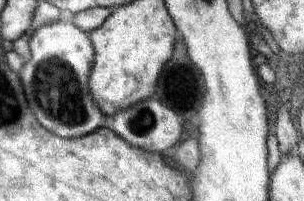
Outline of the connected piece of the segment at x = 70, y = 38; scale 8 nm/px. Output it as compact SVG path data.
M56 20L36 28L28 46L30 56L24 59L19 74L30 110L37 115L38 122L62 138L85 137L107 125L104 114L90 96L89 78L96 51L89 33L73 23Z

